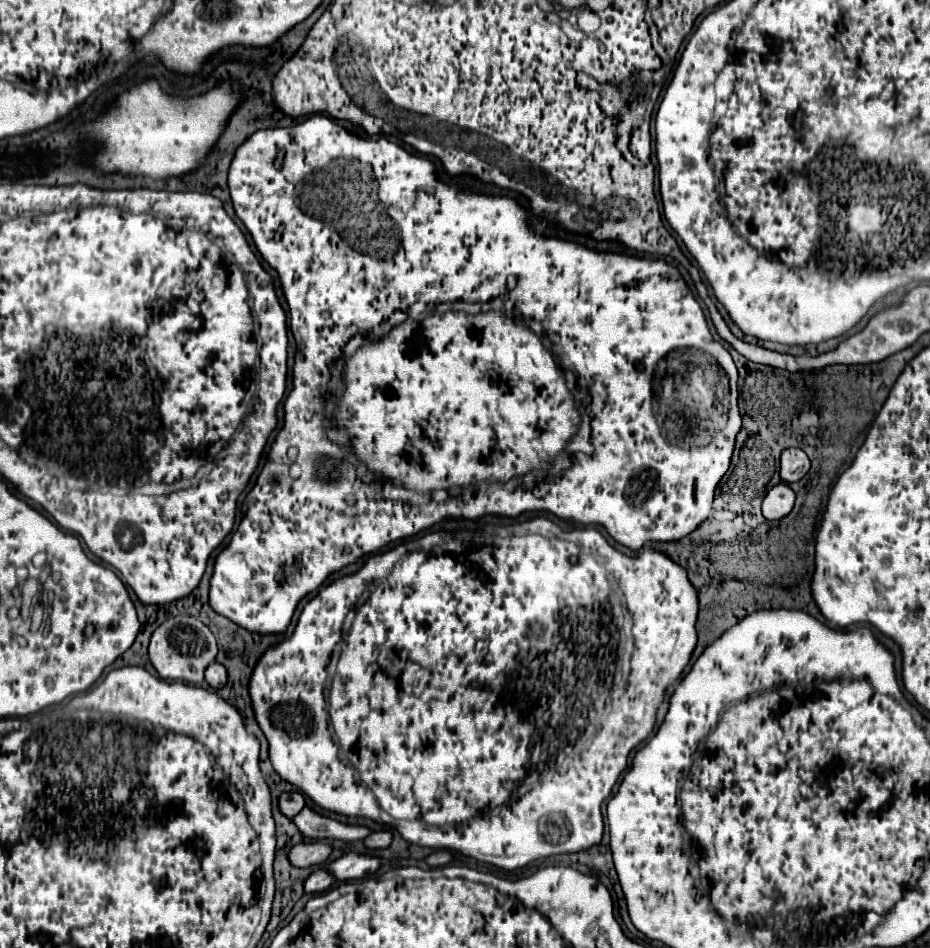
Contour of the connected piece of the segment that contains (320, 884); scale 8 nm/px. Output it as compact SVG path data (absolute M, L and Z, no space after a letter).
M316 870L316 872L312 872L312 874L306 878L306 882L304 882L304 892L306 892L306 894L318 894L318 892L328 890L332 884L334 884L334 878L332 878L326 870Z

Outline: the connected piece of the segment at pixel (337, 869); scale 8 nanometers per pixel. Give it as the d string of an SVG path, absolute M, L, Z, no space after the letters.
M348 852L344 856L340 856L338 860L334 860L330 866L328 866L328 872L344 882L344 880L360 880L372 872L376 872L380 866L380 860L376 856L370 856L370 854L354 854L354 852Z

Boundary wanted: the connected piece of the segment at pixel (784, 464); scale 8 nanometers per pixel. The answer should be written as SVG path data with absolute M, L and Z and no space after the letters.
M788 448L782 452L780 458L780 478L786 484L798 482L810 470L810 460L802 458L800 448Z

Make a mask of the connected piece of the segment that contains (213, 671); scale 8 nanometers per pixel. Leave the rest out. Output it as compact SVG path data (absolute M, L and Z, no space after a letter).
M212 662L204 672L204 680L212 688L222 688L226 684L226 668L222 664L218 664L218 662Z

